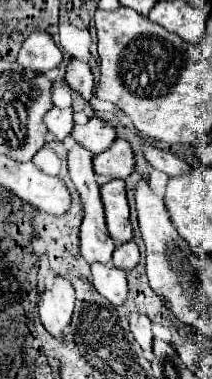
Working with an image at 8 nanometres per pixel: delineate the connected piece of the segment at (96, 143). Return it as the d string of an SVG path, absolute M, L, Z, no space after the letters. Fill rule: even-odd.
M93 117L93 119L89 119L89 123L73 127L71 139L77 141L79 145L87 147L95 155L99 155L107 147L111 147L111 143L117 139L117 131L115 131L115 127L111 123Z

